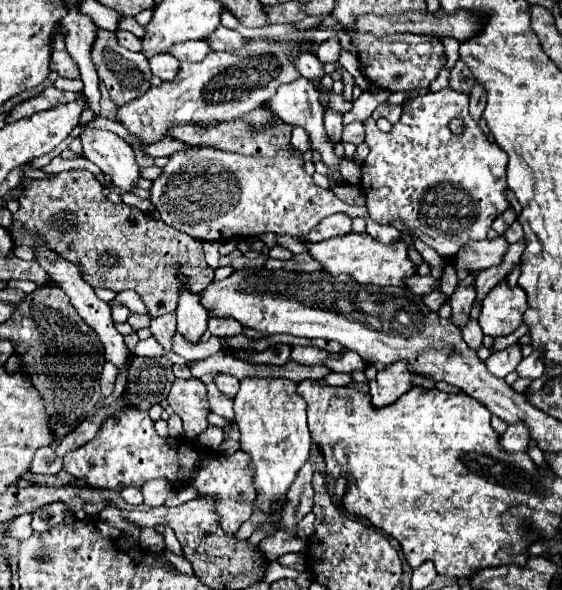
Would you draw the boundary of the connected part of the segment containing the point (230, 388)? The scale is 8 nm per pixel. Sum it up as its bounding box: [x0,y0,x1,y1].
[214,375,240,399]

